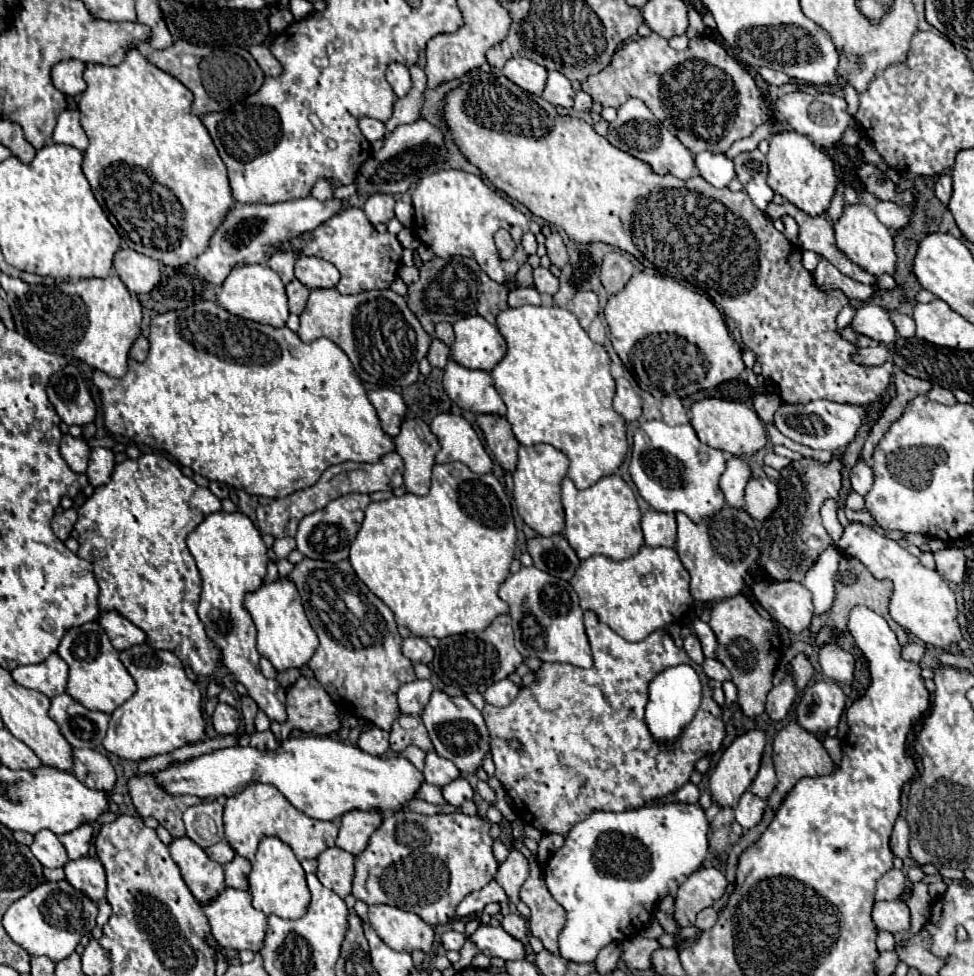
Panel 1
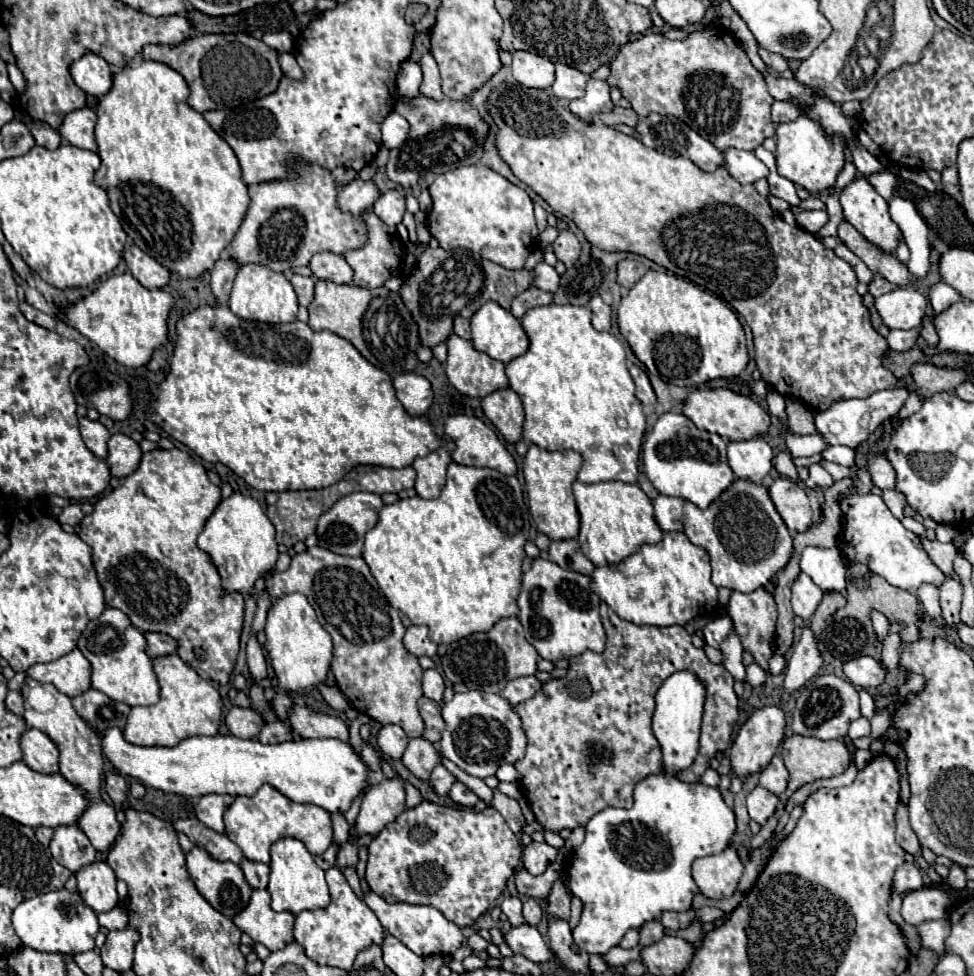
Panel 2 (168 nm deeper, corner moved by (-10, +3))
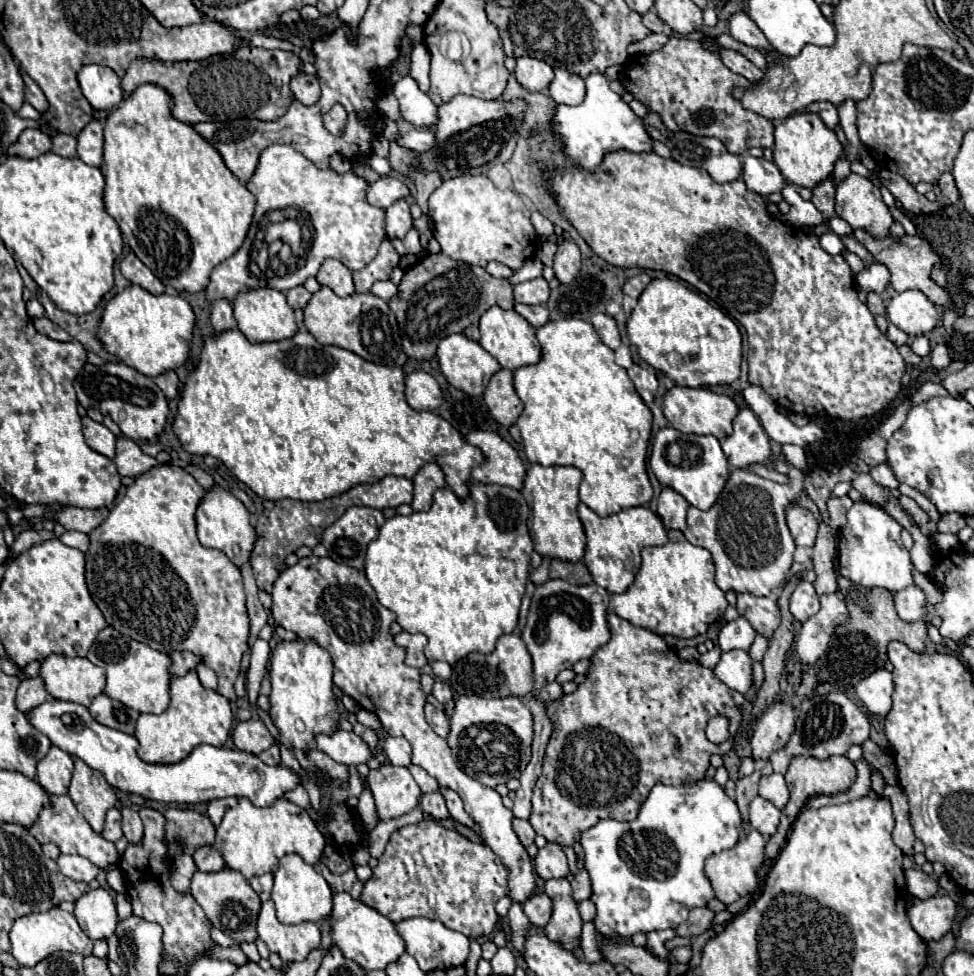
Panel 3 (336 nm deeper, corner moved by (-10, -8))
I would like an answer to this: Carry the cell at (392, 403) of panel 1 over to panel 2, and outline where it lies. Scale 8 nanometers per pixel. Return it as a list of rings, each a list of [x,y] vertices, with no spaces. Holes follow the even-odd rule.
[[[404,372],[398,378],[394,378],[394,388],[396,396],[402,402],[402,406],[408,410],[412,416],[422,416],[434,398],[432,384],[428,378],[414,374],[414,372]]]

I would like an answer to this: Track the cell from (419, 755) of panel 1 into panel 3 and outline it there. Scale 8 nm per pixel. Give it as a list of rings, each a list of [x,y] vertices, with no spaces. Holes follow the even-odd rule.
[[[410,765],[408,767],[412,771],[412,777],[416,779],[418,787],[422,789],[422,793],[432,793],[438,789],[438,781],[434,777],[430,777],[422,767],[416,767],[416,765]]]

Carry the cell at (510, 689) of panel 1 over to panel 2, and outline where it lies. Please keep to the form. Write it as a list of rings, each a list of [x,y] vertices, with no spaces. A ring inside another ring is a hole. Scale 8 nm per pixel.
[[[522,676],[522,678],[508,682],[506,688],[502,690],[502,696],[510,704],[520,704],[520,702],[532,698],[540,688],[542,688],[542,682],[536,676]]]

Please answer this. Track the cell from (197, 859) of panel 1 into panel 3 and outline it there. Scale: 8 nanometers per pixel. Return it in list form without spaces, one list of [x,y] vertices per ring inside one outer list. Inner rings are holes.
[[[222,869],[218,873],[196,871],[192,877],[190,891],[214,927],[218,927],[222,933],[230,935],[236,943],[256,941],[256,937],[258,937],[256,919],[258,919],[258,911],[260,911],[260,899],[256,895],[256,891],[248,885],[246,877],[242,877],[242,873],[232,871],[232,869]]]

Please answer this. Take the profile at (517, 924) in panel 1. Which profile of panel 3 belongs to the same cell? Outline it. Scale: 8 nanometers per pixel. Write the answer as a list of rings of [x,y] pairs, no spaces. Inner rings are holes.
[[[532,895],[523,905],[526,917],[530,919],[532,925],[536,927],[544,927],[552,915],[552,903],[546,895]]]

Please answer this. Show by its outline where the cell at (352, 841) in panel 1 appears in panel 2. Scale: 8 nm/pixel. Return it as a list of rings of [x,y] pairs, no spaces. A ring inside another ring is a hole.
[[[400,776],[386,778],[380,784],[372,786],[362,800],[360,814],[356,820],[356,832],[360,836],[372,834],[376,836],[384,824],[396,820],[400,812],[404,812],[406,804],[406,790],[404,790],[404,780]]]

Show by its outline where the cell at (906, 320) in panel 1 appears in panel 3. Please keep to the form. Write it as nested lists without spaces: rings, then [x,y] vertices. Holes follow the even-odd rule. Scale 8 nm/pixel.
[[[946,343],[934,345],[930,357],[932,357],[932,367],[936,367],[936,369],[946,369],[952,363],[952,359],[948,355],[948,349],[946,349]]]

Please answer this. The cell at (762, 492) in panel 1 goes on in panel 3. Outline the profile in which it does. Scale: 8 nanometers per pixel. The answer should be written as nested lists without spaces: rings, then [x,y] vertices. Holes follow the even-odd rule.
[[[790,503],[786,509],[786,523],[788,523],[790,533],[792,533],[798,547],[812,547],[814,545],[818,521],[806,507]]]

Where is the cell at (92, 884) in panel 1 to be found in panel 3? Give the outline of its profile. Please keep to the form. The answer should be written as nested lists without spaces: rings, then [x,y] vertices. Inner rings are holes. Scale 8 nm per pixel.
[[[104,887],[90,889],[76,901],[74,917],[90,939],[108,939],[118,925],[116,901]]]

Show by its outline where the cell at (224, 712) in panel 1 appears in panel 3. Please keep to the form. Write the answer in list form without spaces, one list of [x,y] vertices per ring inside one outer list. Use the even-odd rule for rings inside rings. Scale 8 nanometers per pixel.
[[[250,719],[250,721],[240,721],[234,727],[232,741],[238,749],[260,755],[264,749],[268,749],[274,743],[274,737],[260,719]]]

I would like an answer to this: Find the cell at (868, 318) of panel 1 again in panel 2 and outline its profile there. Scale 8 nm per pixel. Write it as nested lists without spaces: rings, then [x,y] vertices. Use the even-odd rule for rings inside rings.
[[[896,288],[876,298],[878,314],[888,328],[912,330],[922,324],[928,300],[914,288]]]

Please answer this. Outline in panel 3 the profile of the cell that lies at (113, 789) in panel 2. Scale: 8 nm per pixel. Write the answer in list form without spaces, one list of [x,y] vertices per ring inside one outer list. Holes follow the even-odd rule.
[[[120,807],[120,811],[122,811],[122,831],[124,831],[124,837],[130,843],[138,843],[142,839],[142,833],[144,833],[144,827],[142,827],[142,821],[138,817],[138,811],[134,811],[130,807]]]

